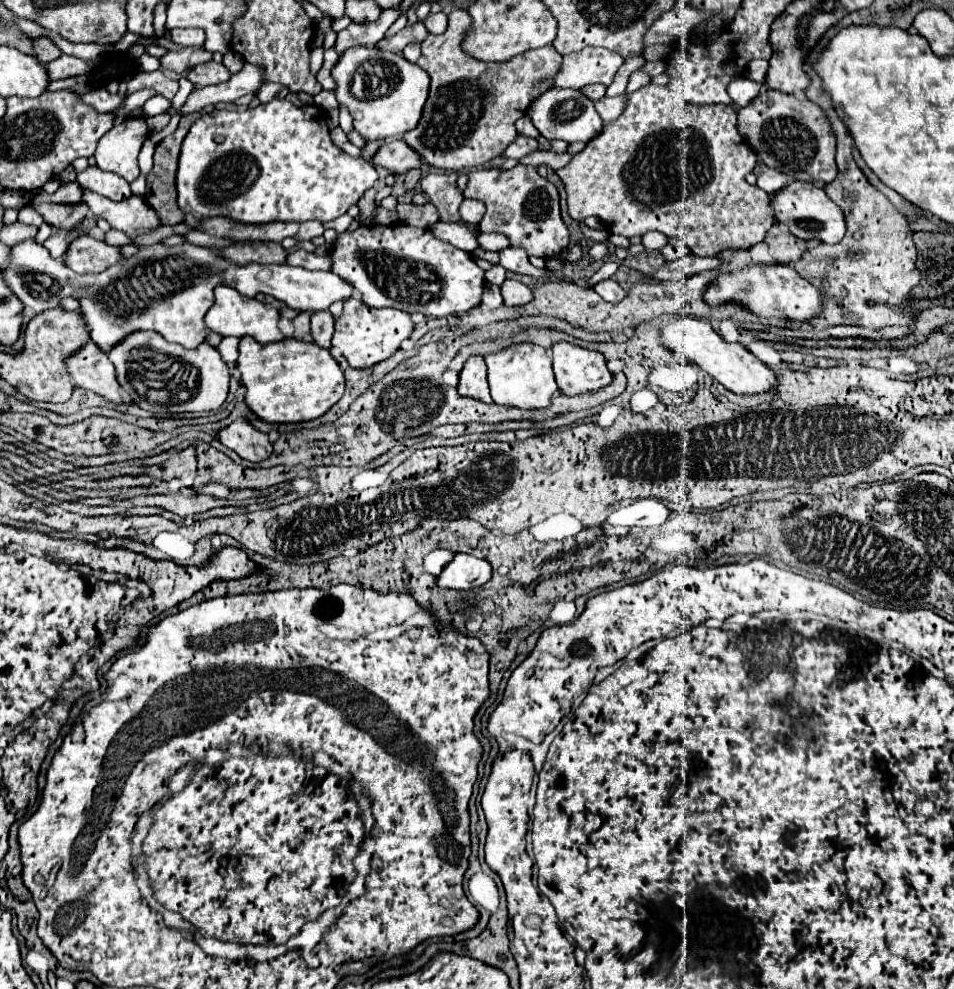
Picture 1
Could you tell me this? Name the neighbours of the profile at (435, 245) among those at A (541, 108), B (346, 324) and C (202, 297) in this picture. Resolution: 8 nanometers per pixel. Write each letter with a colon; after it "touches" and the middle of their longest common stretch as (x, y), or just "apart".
A: apart
B: touches (381, 307)
C: touches (345, 280)

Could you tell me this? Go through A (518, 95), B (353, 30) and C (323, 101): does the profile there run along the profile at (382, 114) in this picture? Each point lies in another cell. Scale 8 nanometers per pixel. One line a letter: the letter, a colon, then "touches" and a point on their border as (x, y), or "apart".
A: touches (425, 101)
B: touches (356, 46)
C: touches (336, 98)

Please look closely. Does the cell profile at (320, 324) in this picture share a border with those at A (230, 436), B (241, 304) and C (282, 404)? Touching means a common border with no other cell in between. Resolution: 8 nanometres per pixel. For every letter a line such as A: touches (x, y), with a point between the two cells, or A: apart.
A: apart
B: apart
C: touches (319, 346)

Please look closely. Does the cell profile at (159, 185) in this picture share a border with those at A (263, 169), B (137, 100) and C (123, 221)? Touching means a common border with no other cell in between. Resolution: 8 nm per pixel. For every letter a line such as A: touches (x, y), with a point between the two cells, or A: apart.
A: touches (176, 170)
B: apart
C: touches (152, 209)

